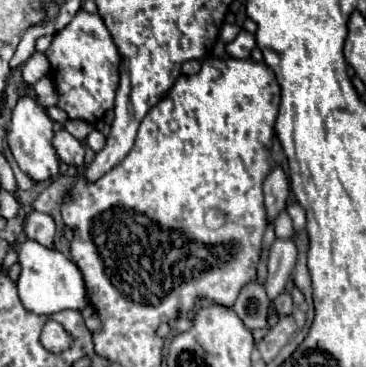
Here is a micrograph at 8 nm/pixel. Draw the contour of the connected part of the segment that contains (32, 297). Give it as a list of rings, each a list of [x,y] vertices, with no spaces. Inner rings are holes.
[[[26,241],[18,247],[18,261],[22,273],[18,279],[18,293],[22,305],[38,315],[52,315],[62,309],[82,311],[88,305],[88,295],[84,289],[84,277],[74,261],[70,261],[60,249],[44,247],[38,241]]]

